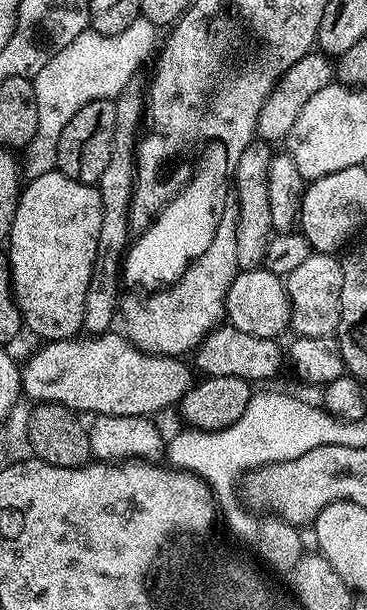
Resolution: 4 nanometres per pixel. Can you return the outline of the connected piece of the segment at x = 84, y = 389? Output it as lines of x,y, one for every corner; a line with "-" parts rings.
102,331
68,341
47,341
21,366
22,392
34,403
50,402
77,411
100,417
144,417
155,415
169,405
177,406
182,397
195,384
196,377
182,357
166,357
163,353
146,353
137,349
129,337
121,332

